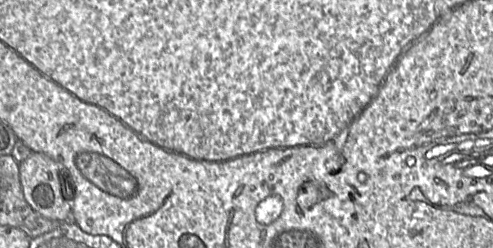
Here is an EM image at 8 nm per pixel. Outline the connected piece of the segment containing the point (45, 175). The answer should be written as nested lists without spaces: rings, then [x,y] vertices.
[[[33,152],[19,166],[20,182],[26,201],[37,213],[55,221],[71,220],[75,191],[71,183],[70,187],[67,187],[63,173],[63,169],[55,160],[39,152]]]

